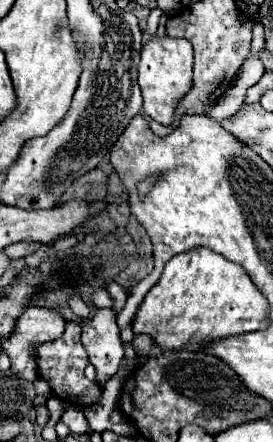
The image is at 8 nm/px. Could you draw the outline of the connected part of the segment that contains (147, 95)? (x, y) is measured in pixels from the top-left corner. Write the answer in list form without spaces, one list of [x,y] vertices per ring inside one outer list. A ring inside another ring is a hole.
[[[154,35],[142,47],[142,59],[138,65],[138,85],[144,97],[144,111],[158,123],[170,125],[176,103],[188,93],[192,83],[192,65],[194,65],[194,49],[188,39],[174,37],[158,37]]]

